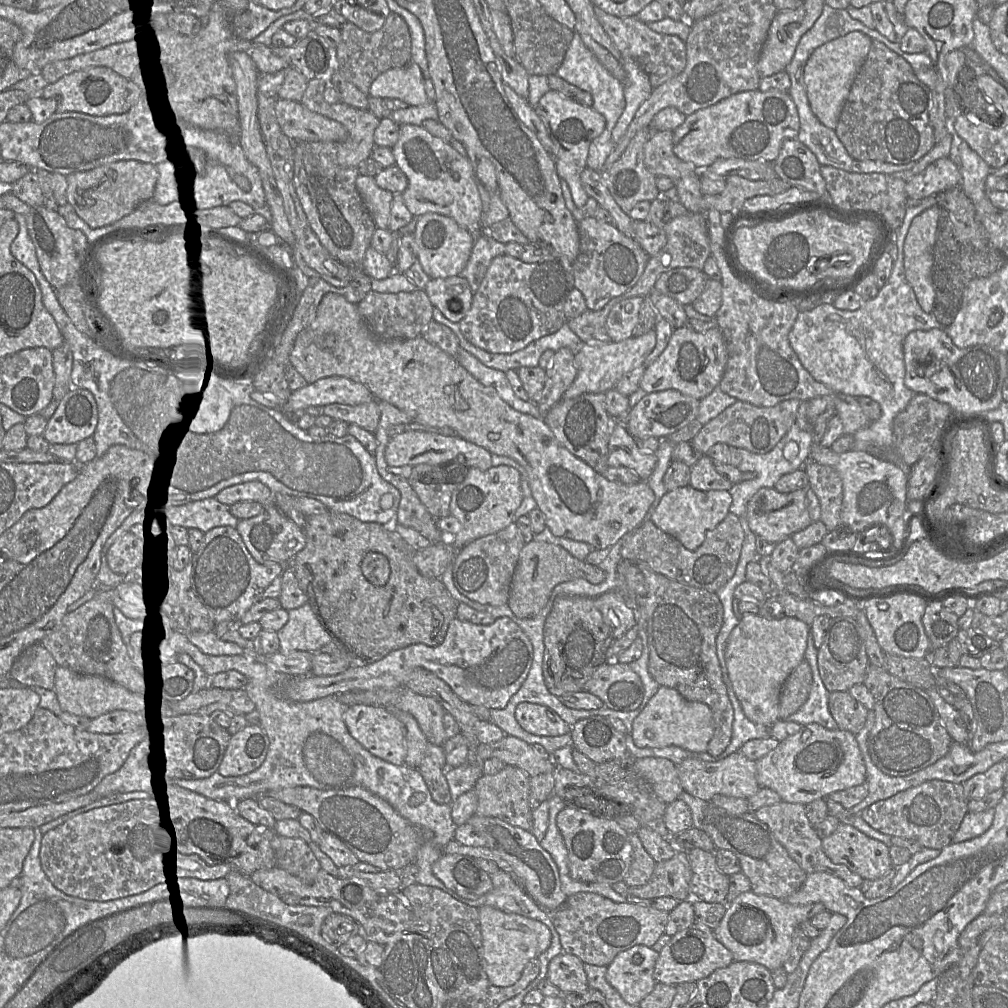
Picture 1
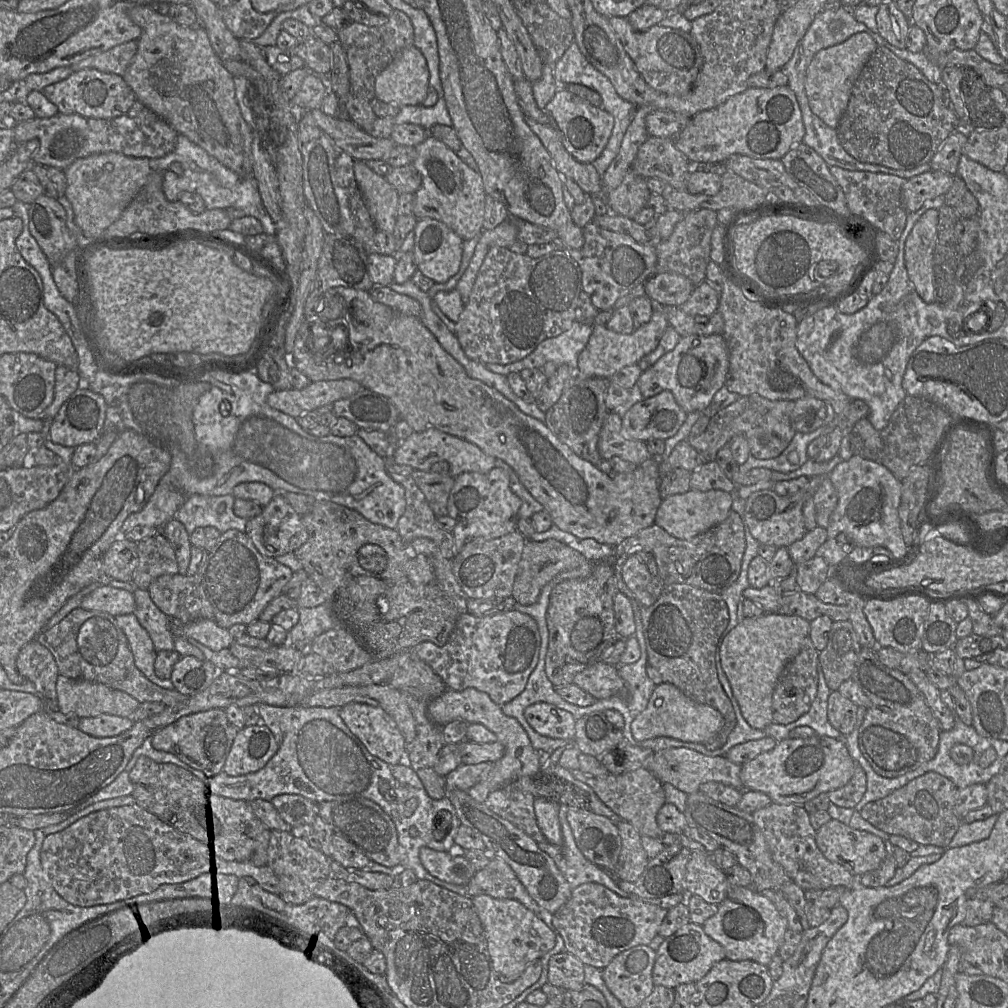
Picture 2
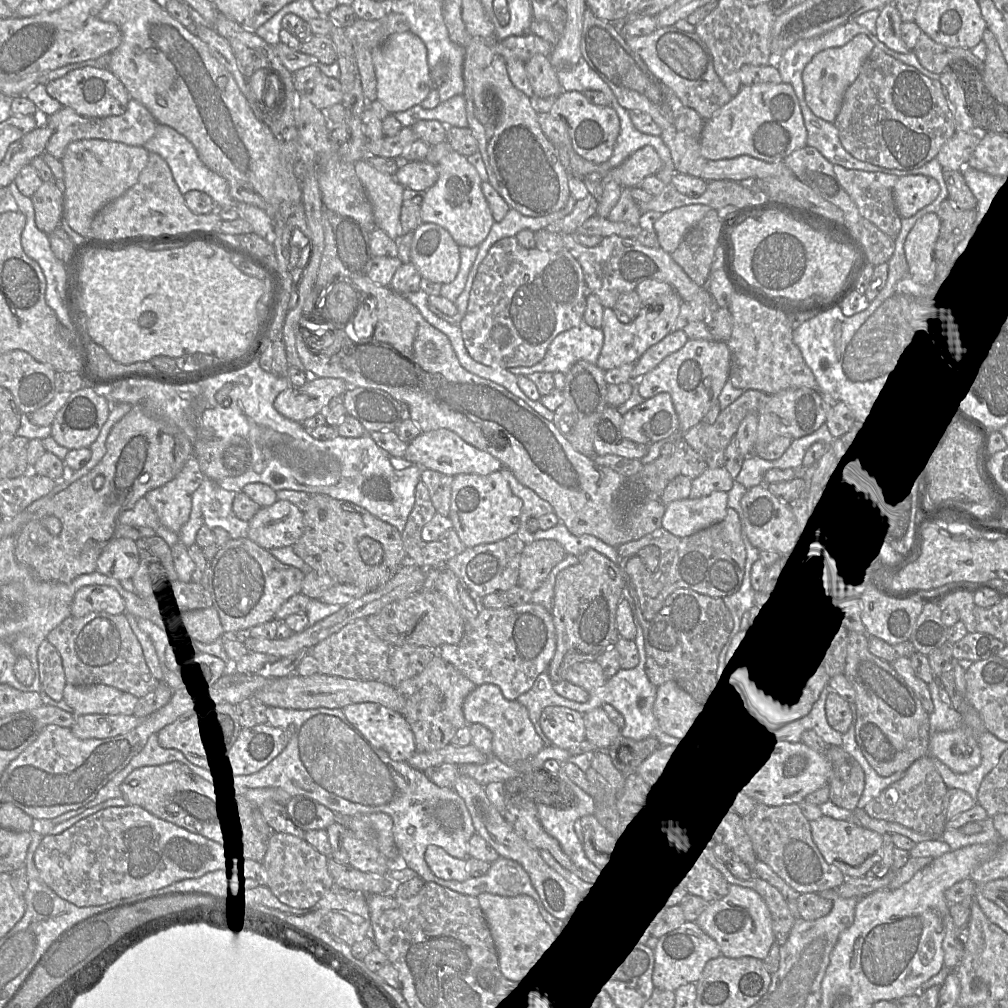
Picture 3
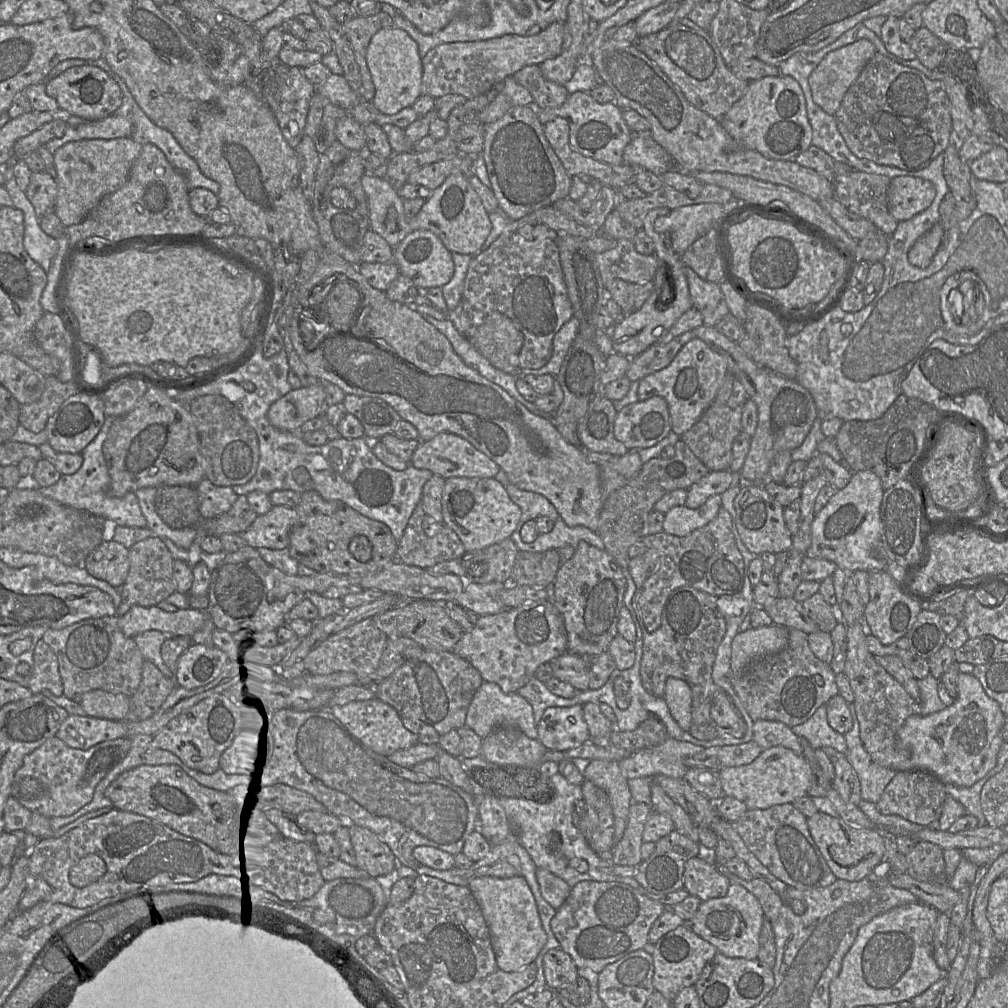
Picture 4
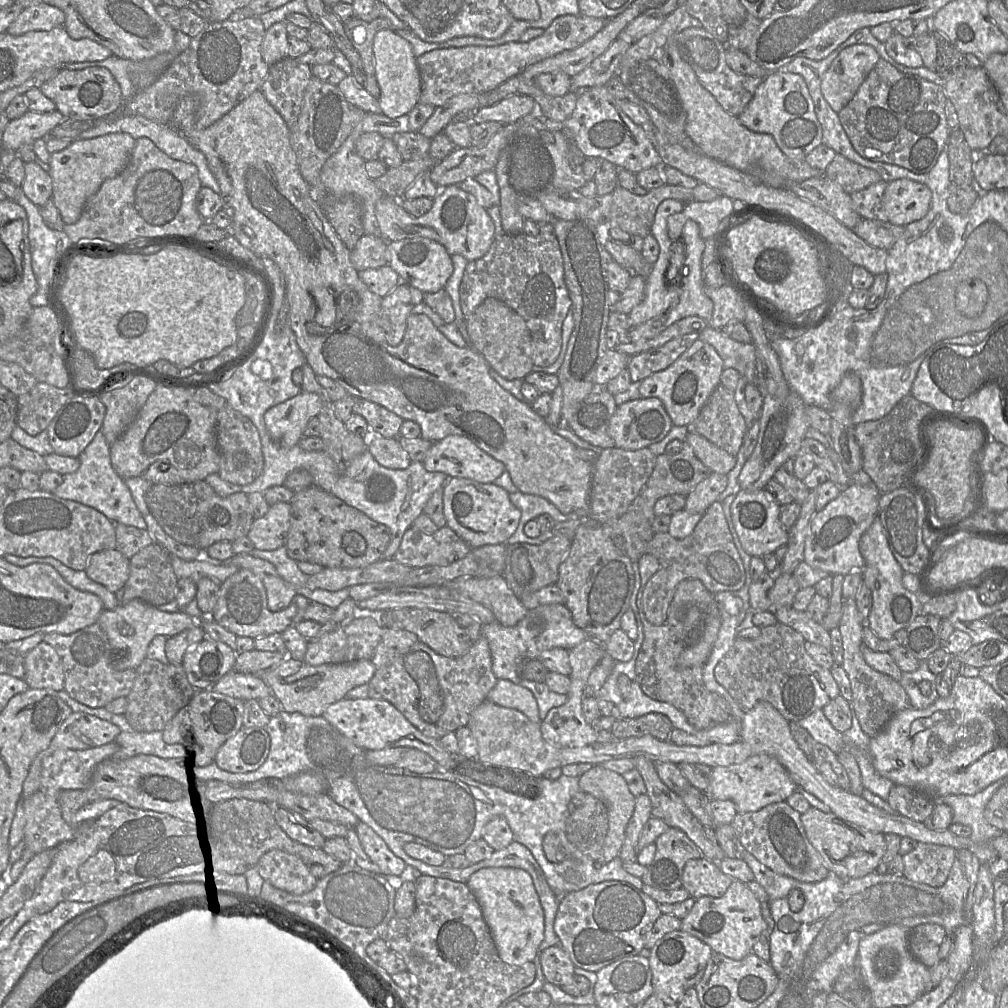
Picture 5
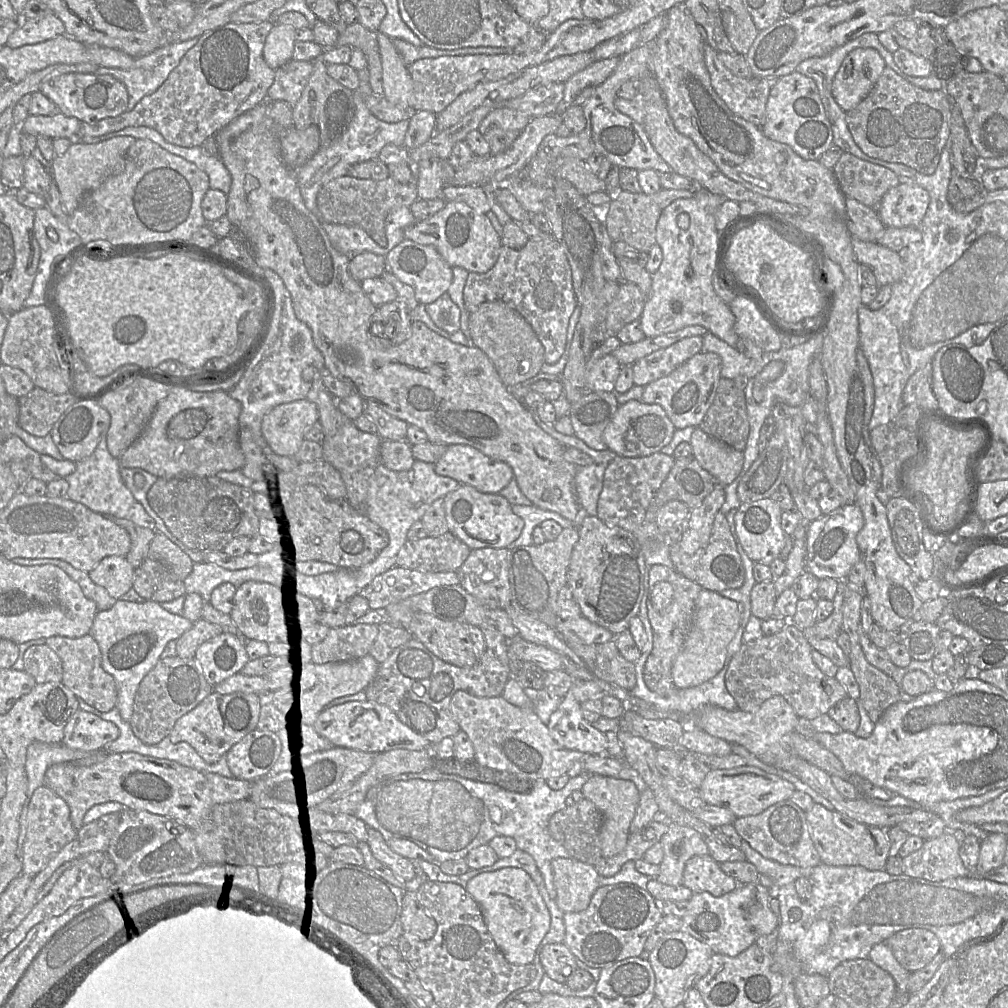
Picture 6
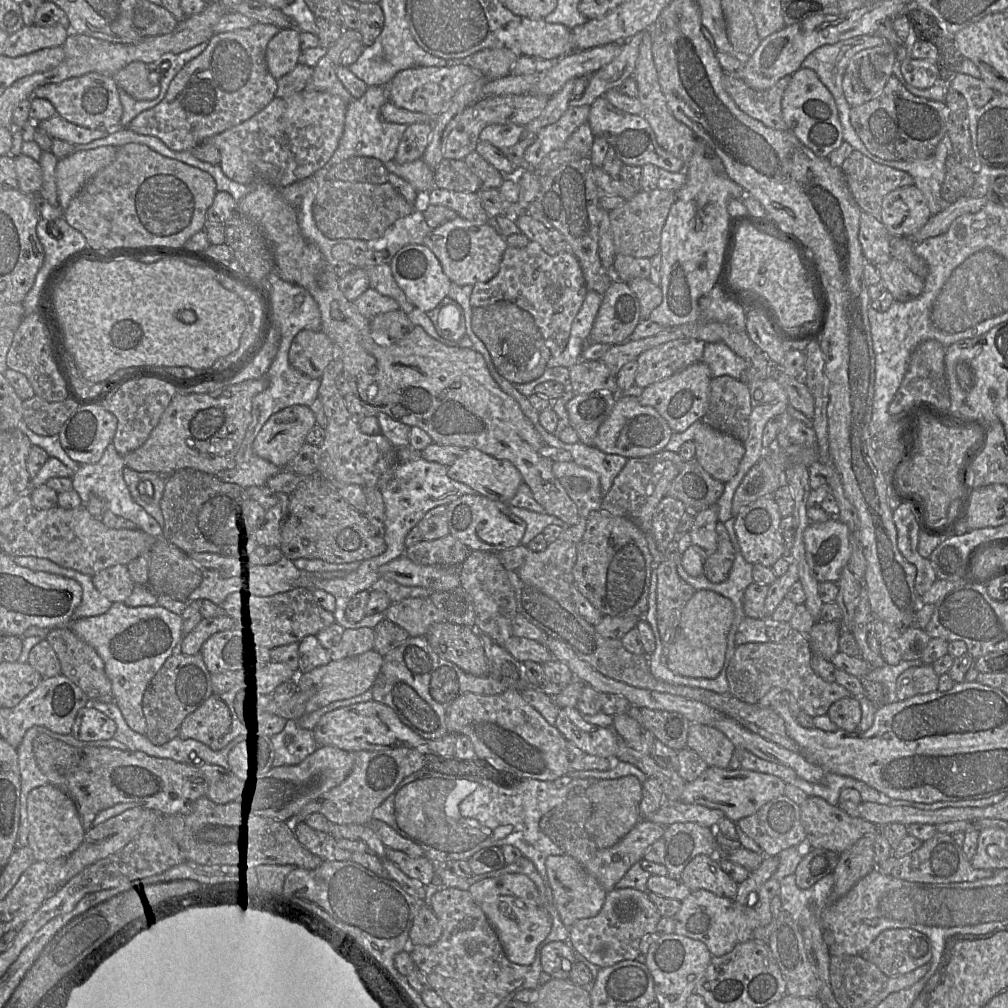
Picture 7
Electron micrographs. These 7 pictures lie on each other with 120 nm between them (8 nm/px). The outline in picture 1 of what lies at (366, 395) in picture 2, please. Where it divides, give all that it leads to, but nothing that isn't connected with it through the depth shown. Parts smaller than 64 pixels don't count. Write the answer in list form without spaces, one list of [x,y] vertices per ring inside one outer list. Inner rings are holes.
[[[377,399],[359,405],[329,404],[323,406],[323,414],[333,420],[341,420],[348,424],[356,424],[361,428],[374,433],[380,419],[380,409]]]

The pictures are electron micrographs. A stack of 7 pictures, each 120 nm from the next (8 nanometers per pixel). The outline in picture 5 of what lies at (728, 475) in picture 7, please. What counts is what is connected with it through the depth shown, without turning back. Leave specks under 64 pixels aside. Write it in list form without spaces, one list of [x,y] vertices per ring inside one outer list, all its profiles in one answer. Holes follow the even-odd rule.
[[[688,433],[686,441],[690,444],[696,457],[712,472],[727,475],[736,464],[736,456],[719,448],[703,436]]]

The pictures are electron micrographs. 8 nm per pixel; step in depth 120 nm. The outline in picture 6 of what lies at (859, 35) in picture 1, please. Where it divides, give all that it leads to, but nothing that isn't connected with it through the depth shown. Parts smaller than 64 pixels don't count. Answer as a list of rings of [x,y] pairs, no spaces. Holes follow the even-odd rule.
[[[856,48],[844,58],[832,84],[832,95],[845,112],[872,90],[886,63],[876,49]]]

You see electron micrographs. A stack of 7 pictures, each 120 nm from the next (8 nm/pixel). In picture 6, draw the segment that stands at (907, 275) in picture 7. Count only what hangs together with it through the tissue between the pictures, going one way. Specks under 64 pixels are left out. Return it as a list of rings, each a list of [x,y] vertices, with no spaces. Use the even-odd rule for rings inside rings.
[[[852,237],[851,243],[857,261],[873,271],[878,283],[876,287],[892,285],[902,278],[904,268],[898,252],[856,237]]]

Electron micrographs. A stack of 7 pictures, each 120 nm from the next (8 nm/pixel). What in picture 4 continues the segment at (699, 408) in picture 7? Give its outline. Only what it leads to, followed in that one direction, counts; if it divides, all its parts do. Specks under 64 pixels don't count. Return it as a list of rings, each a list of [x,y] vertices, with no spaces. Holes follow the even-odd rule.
[[[694,337],[681,347],[667,367],[639,380],[638,400],[646,400],[653,396],[664,398],[670,415],[671,430],[681,436],[713,403],[727,373],[726,358],[703,340]]]

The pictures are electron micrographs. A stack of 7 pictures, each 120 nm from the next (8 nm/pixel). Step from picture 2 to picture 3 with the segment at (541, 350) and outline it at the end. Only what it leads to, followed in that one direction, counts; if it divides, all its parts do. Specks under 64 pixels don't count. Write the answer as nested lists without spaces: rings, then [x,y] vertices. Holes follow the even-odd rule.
[[[582,320],[577,326],[561,332],[550,343],[544,358],[530,367],[507,369],[514,375],[536,372],[561,372],[564,375],[578,361],[596,364],[604,342],[601,328],[593,328]]]

